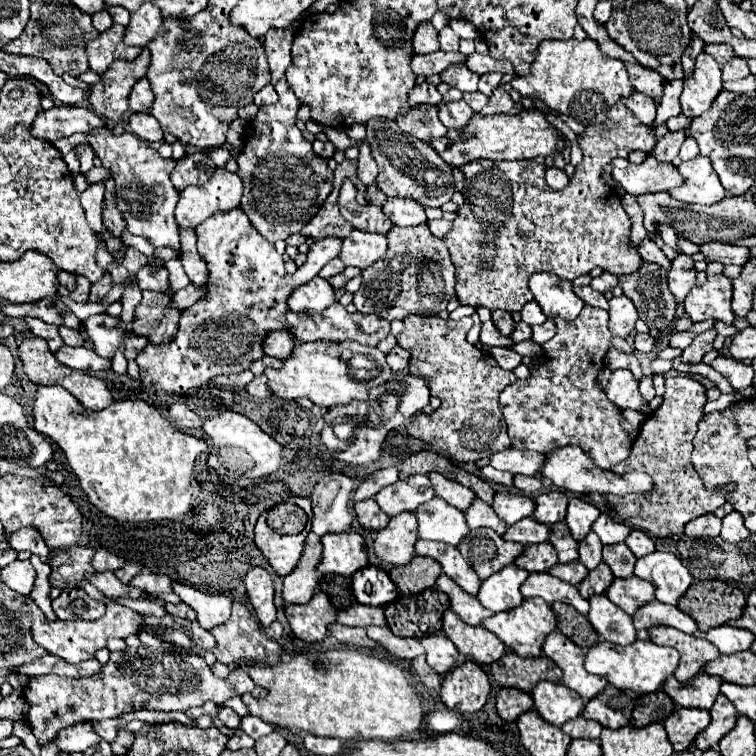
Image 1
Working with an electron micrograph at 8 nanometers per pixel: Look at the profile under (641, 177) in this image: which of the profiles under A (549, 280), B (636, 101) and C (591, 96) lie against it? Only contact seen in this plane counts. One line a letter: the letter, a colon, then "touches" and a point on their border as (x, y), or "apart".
A: apart
B: apart
C: apart

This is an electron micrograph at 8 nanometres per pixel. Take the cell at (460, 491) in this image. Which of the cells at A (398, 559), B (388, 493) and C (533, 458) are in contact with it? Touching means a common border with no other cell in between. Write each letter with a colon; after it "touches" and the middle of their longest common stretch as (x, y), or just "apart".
A: apart
B: touches (431, 485)
C: apart

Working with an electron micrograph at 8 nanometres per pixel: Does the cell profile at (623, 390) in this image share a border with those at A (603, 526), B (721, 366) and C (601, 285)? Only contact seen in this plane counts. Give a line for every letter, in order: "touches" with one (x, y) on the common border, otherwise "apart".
A: apart
B: apart
C: apart

